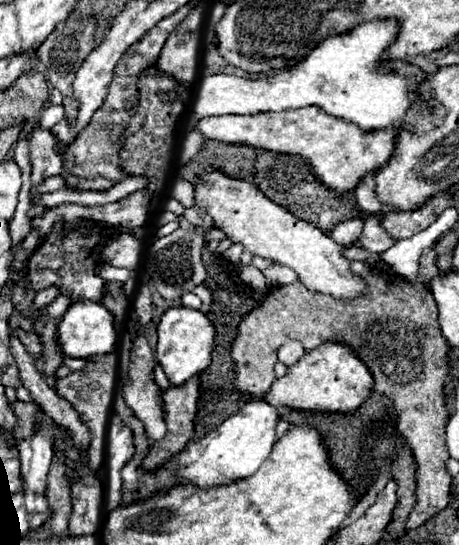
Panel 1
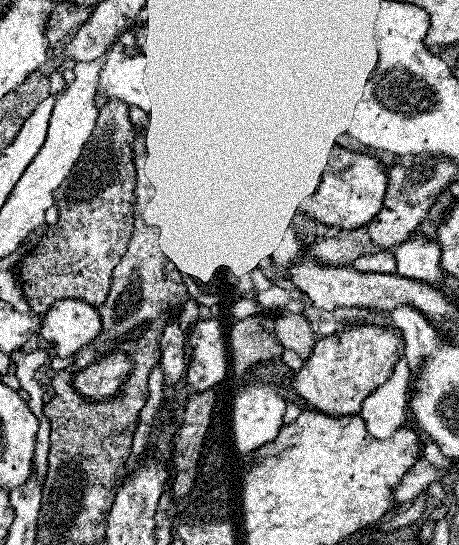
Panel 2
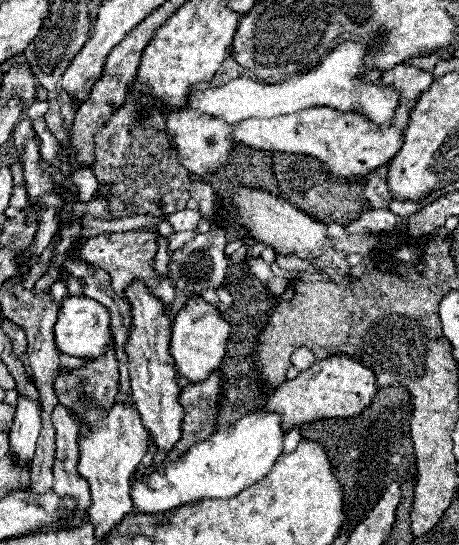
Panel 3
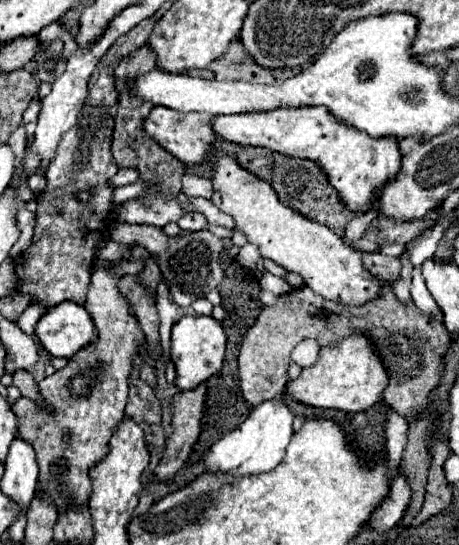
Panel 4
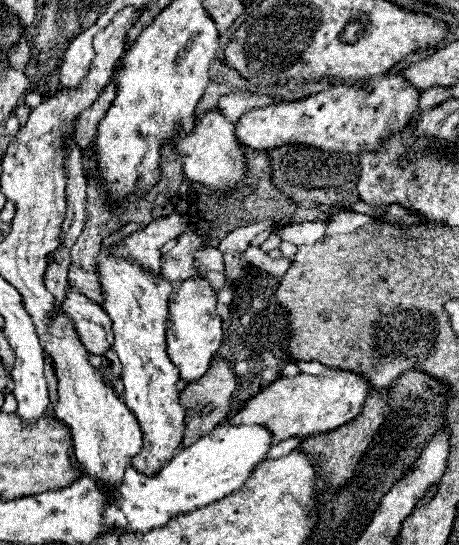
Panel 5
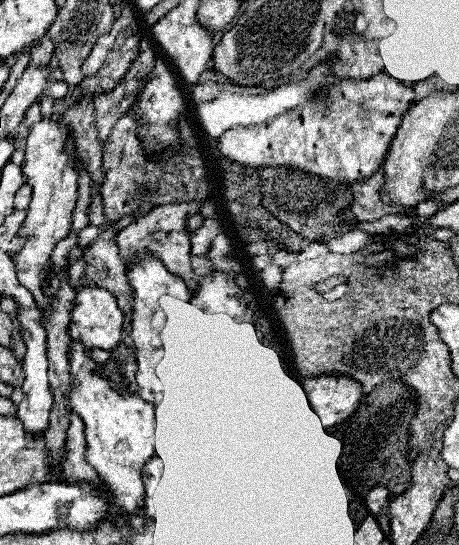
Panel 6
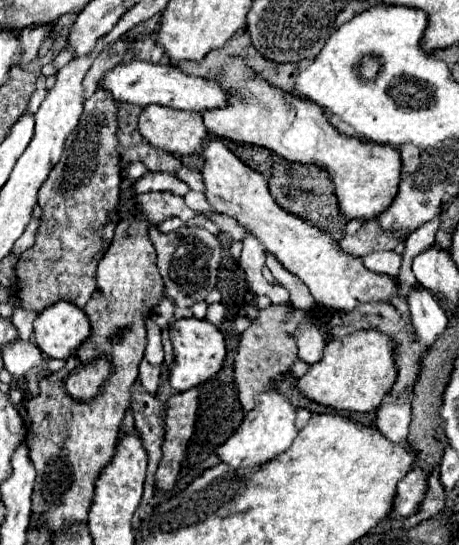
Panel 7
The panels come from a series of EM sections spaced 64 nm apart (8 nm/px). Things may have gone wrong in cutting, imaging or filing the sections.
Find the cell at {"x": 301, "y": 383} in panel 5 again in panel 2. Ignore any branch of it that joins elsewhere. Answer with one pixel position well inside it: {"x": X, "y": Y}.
{"x": 345, "y": 369}

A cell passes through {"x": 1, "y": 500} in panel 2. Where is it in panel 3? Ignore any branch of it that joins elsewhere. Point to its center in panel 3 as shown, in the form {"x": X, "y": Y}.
{"x": 22, "y": 514}

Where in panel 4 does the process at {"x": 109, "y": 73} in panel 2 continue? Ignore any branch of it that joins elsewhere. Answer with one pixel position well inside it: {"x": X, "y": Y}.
{"x": 366, "y": 76}

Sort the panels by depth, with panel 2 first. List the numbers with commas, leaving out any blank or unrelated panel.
2, 7, 4, 1, 3, 6, 5

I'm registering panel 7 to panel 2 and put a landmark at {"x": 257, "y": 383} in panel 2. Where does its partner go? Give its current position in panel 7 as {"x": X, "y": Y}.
{"x": 272, "y": 382}

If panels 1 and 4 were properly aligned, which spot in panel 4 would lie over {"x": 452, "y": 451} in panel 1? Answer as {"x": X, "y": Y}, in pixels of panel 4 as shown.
{"x": 457, "y": 452}

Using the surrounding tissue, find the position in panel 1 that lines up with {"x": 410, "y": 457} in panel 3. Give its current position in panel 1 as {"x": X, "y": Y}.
{"x": 404, "y": 456}

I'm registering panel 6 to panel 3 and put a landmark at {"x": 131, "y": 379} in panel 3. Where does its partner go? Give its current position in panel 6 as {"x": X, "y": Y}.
{"x": 142, "y": 371}

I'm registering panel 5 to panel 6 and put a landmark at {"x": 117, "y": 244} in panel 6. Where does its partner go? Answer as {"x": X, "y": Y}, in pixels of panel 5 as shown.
{"x": 97, "y": 259}

